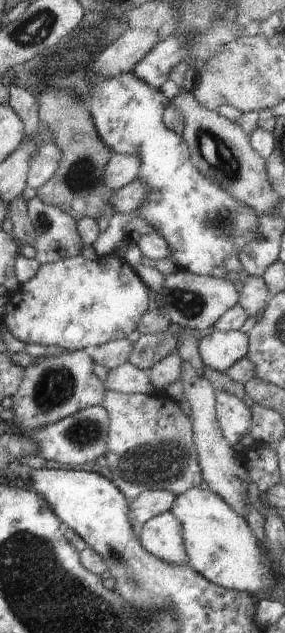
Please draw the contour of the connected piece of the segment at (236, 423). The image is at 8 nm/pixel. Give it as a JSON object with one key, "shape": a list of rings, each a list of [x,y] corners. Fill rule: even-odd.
{"shape":[[[214,391],[215,417],[222,438],[233,450],[244,434],[248,434],[251,425],[250,409],[240,399],[224,391]]]}

